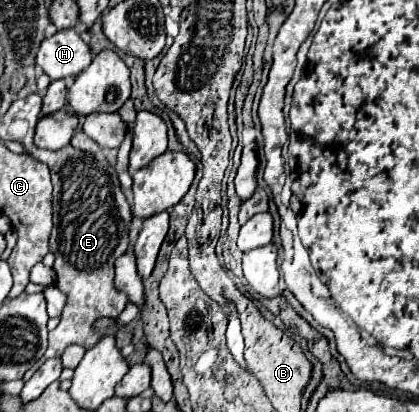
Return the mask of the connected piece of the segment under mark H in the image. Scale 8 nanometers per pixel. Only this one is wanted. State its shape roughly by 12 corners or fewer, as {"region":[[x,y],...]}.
{"region":[[76,29],[44,39],[36,65],[50,79],[76,77],[90,47]]}

